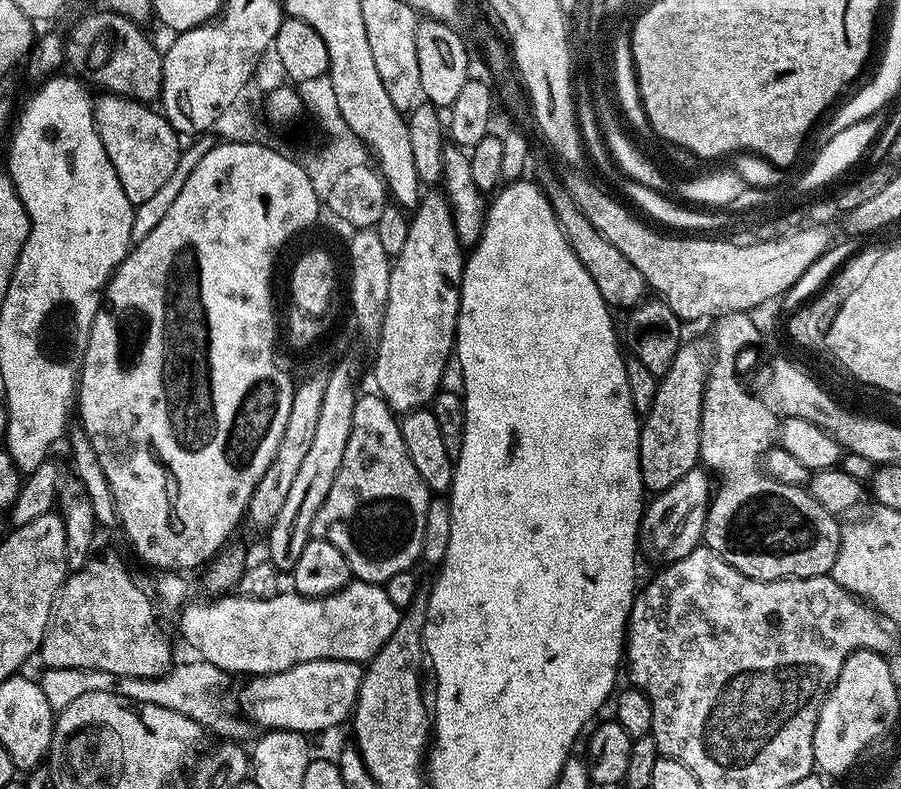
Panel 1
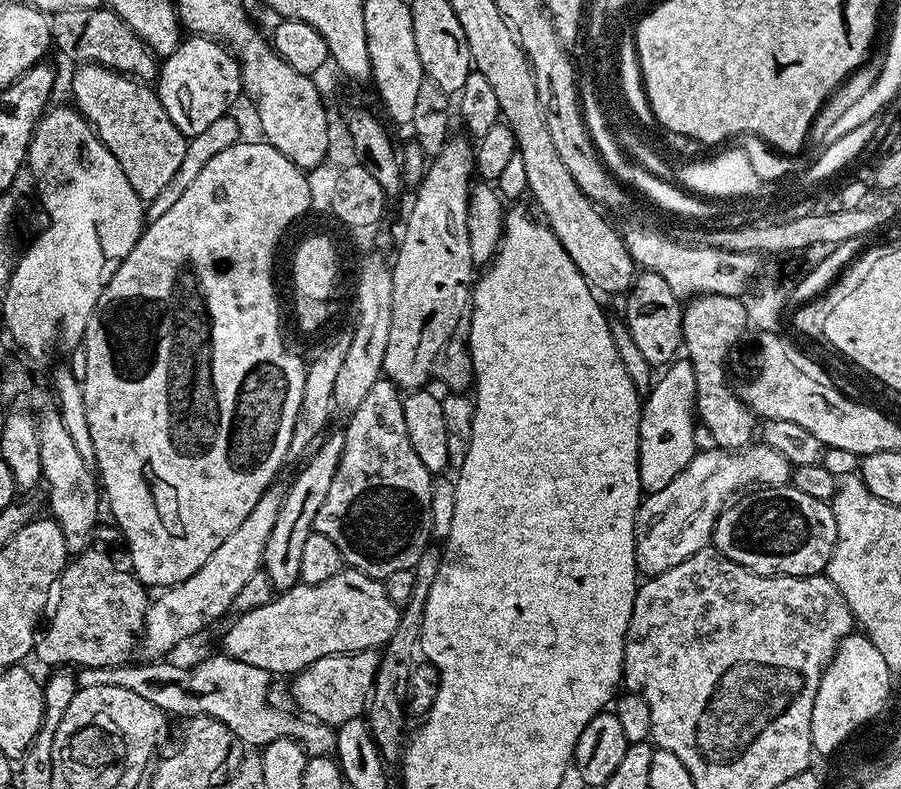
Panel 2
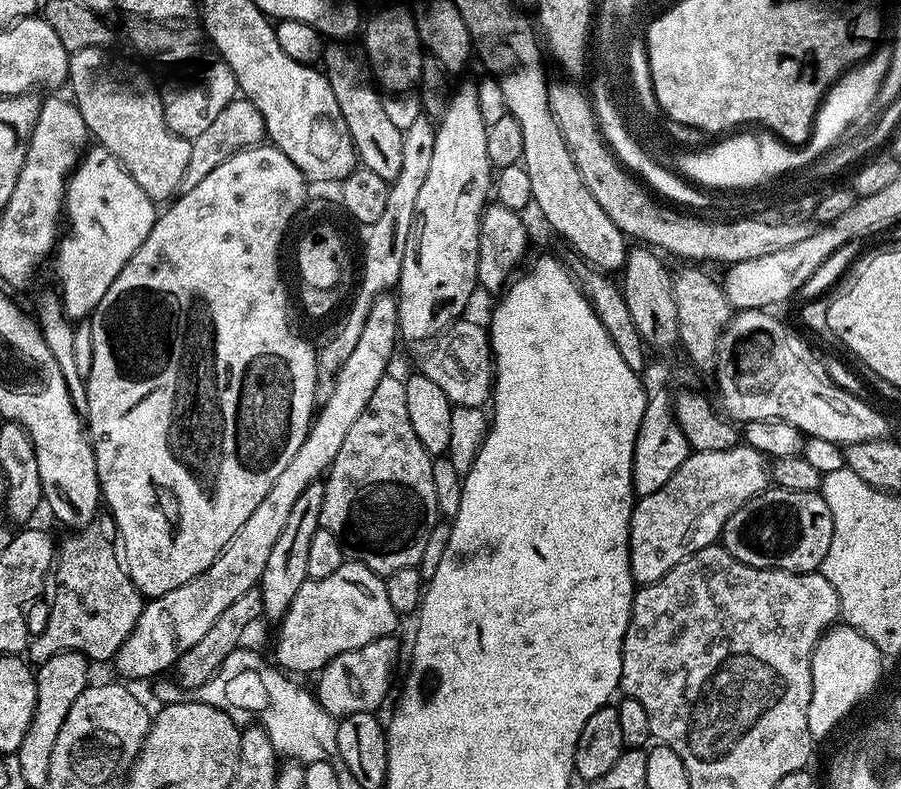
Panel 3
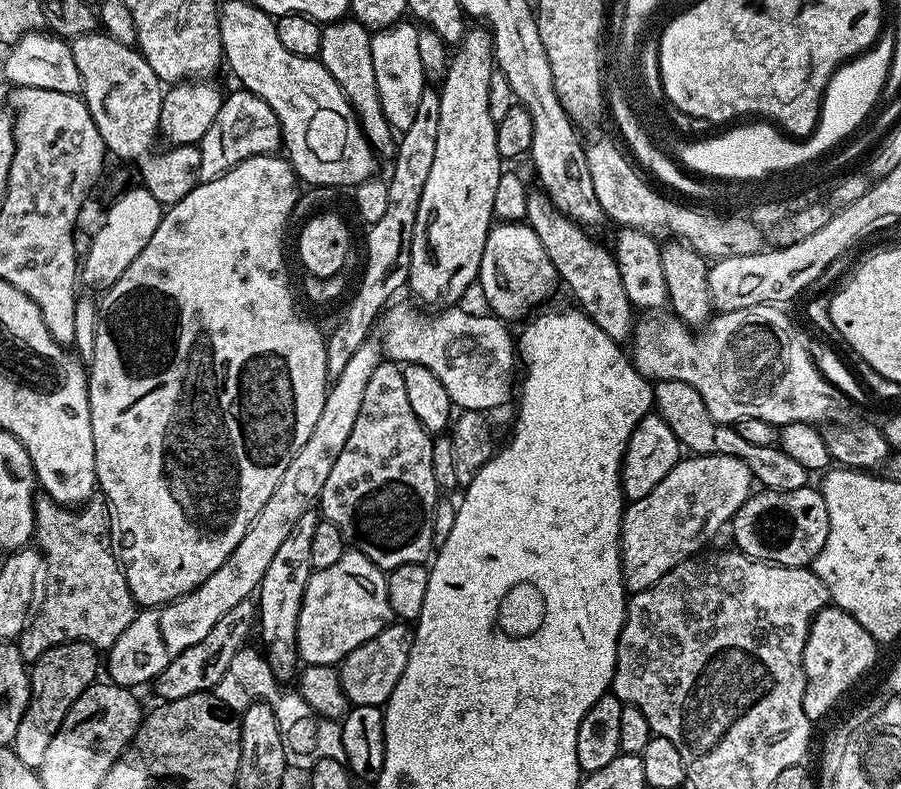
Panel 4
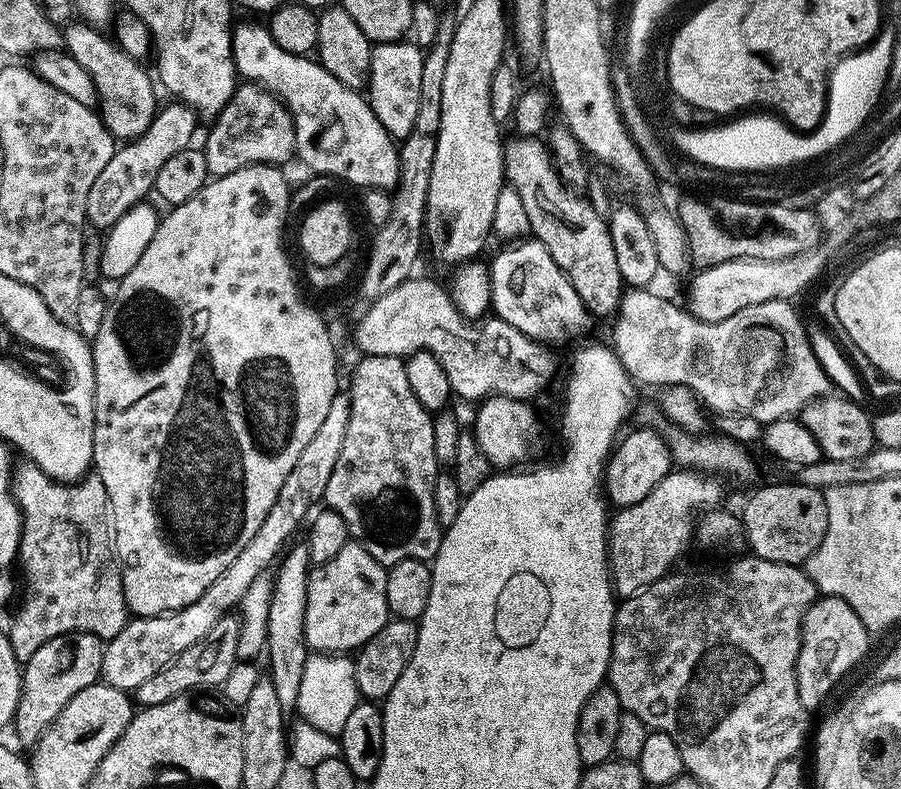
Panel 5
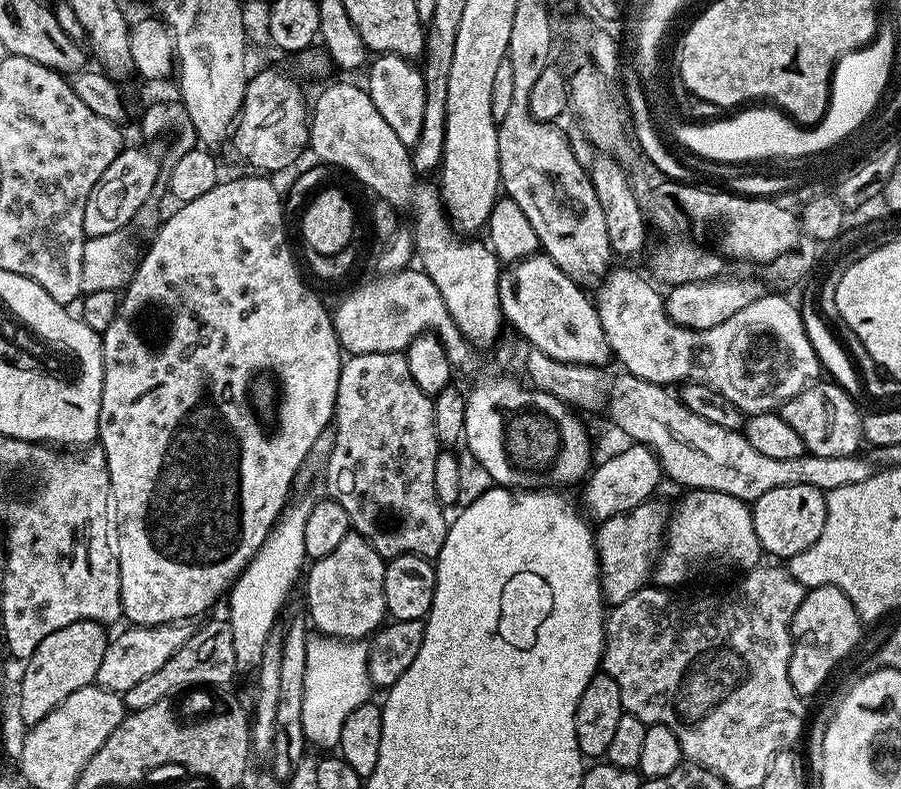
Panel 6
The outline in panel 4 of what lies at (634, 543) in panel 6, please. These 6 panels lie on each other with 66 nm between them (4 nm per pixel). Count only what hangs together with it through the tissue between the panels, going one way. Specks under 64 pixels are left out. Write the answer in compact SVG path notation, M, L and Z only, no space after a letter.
M685 455L646 498L631 501L625 507L620 527L620 561L625 589L629 593L641 592L658 582L662 574L670 574L674 566L689 560L705 547L704 544L720 527L727 525L736 511L753 495L752 471L744 460L734 456Z

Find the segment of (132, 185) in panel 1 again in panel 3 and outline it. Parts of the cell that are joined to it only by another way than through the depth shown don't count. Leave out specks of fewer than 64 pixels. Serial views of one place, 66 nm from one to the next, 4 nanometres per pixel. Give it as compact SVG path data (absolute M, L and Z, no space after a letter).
M87 48L69 55L71 99L82 114L91 139L118 158L153 202L171 201L179 193L179 183L189 165L192 141L170 130L161 89L152 85L151 78L108 54L103 48Z

